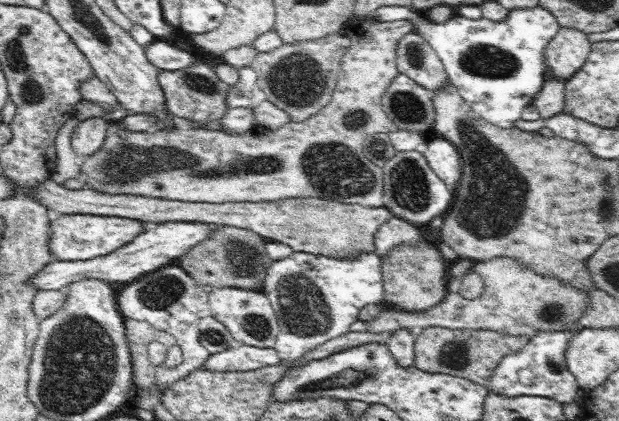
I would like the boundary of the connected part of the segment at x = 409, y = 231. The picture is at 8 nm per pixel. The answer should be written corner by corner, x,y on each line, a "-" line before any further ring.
399,217
381,224
374,236
374,254
383,258
391,247
396,244
411,241
416,243
426,239
424,227
417,227

